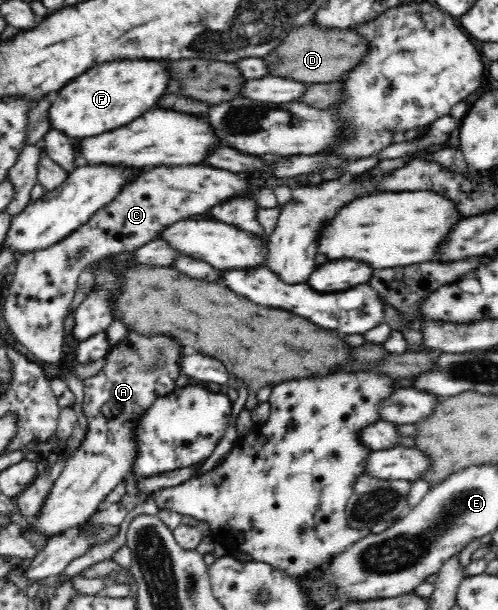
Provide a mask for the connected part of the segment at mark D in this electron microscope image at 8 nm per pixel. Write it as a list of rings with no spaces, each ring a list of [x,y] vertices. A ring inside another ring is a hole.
[[[307,23],[290,31],[279,47],[264,57],[273,76],[285,77],[305,84],[343,81],[370,52],[368,39],[351,30],[325,29]]]

